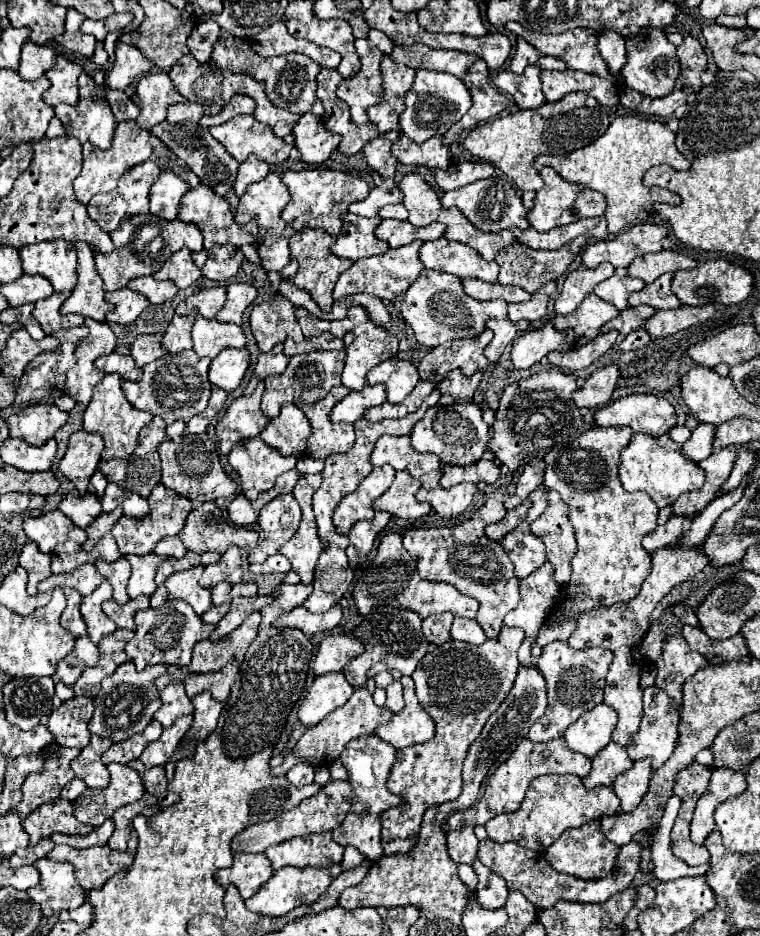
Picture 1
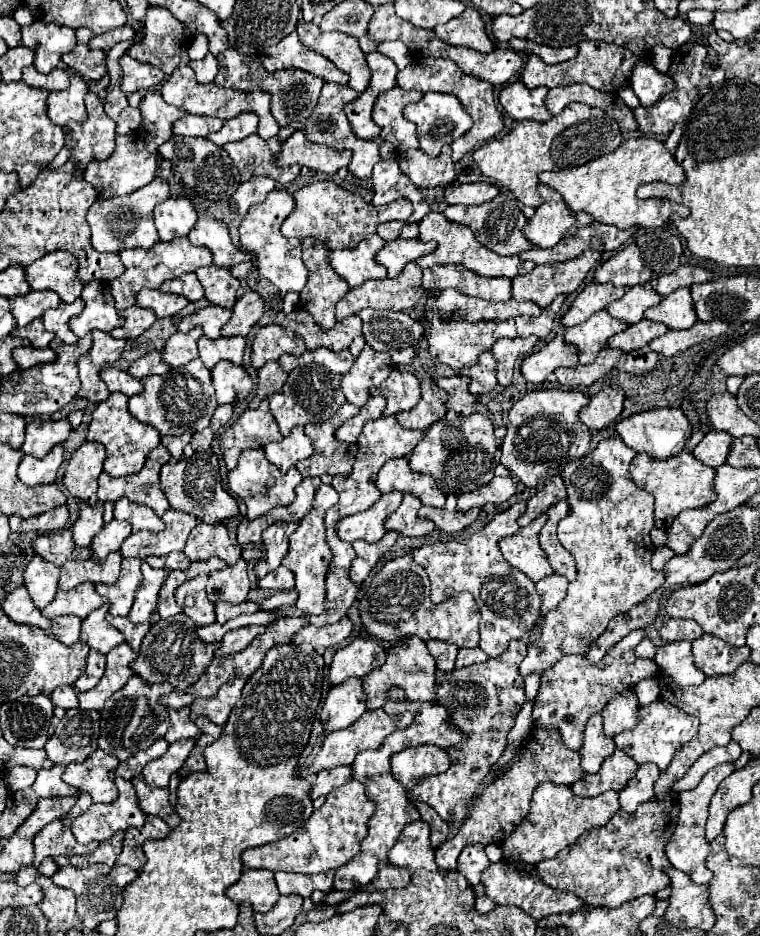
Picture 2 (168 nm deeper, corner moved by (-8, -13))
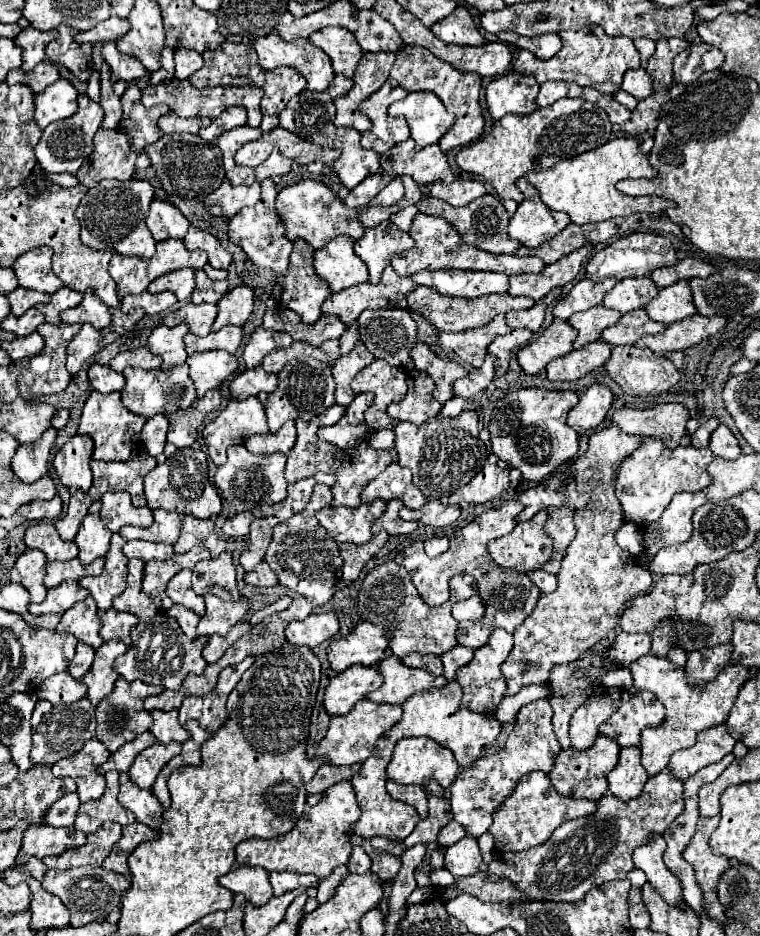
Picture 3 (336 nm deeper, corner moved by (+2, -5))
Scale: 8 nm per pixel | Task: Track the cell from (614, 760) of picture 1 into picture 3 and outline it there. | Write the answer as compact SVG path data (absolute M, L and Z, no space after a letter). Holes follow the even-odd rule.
M606 735L596 737L594 745L590 749L586 749L586 751L578 751L578 749L572 749L572 747L562 749L558 753L558 757L556 757L554 769L548 773L550 783L564 797L598 801L608 791L606 775L614 769L616 761L618 761L618 753L620 753L620 747L616 745L616 741L610 741L610 737L606 737Z

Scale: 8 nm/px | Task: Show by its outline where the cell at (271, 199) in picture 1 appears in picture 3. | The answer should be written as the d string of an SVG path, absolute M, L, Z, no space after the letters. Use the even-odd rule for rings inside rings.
M272 179L262 181L262 199L254 207L240 209L230 221L228 221L228 237L234 245L242 247L244 253L250 257L250 261L258 267L274 269L280 277L286 275L288 269L288 257L292 253L292 241L286 237L286 227L282 225L274 201L276 201L276 185Z

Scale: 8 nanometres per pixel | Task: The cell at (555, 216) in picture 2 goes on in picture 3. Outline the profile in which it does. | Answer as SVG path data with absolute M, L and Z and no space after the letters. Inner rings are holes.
M520 177L516 181L518 189L524 193L524 201L518 205L516 213L508 225L508 237L518 241L524 247L538 247L550 241L556 233L560 233L570 219L562 211L548 209L542 201L538 191Z

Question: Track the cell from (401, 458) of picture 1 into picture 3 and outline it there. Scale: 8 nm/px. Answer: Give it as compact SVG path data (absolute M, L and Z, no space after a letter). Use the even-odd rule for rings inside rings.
M390 463L362 491L362 503L370 503L370 501L376 501L376 499L382 499L382 501L400 499L410 509L420 509L426 503L426 497L412 483L410 469L400 467L398 463Z

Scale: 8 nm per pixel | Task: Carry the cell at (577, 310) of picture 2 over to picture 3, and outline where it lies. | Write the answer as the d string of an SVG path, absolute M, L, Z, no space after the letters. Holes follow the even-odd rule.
M582 279L578 281L572 291L554 307L554 317L568 321L574 313L578 311L586 311L590 307L596 307L602 303L602 299L606 297L608 291L612 291L612 287L616 285L616 279L604 279L600 283L592 283L590 279Z

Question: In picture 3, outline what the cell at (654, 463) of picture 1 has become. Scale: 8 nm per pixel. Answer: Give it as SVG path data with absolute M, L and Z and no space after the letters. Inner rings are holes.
M644 437L642 445L622 463L622 469L618 471L616 497L622 503L624 521L634 523L636 527L646 527L662 515L676 493L694 493L706 489L710 485L710 475L706 467L712 457L714 455L710 449L694 449L692 445L668 449L662 439Z

